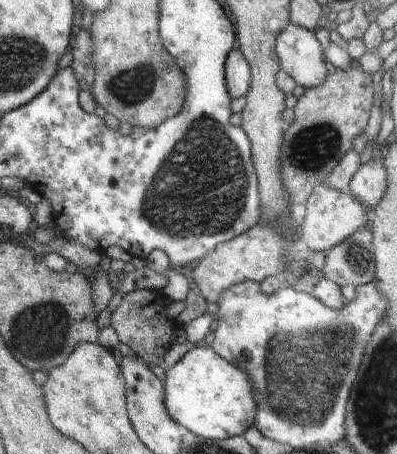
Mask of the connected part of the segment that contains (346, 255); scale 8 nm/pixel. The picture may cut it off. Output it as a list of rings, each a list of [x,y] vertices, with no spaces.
[[[368,224],[362,225],[358,231],[348,236],[342,243],[325,253],[323,275],[340,287],[354,285],[358,287],[375,279],[376,262],[374,256],[374,234]]]

